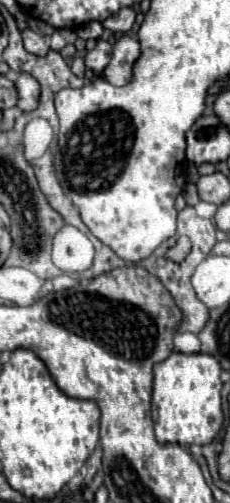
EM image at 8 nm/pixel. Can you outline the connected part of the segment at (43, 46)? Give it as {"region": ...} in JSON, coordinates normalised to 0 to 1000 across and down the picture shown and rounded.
{"region":[[[109,58],[91,70],[100,70],[109,97],[126,105],[143,105],[143,109],[196,109],[213,101],[213,89],[196,85],[196,74],[187,70],[170,70],[170,66],[135,62],[135,58]]]}

